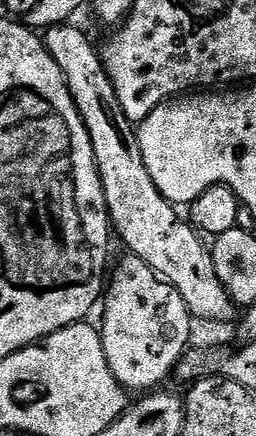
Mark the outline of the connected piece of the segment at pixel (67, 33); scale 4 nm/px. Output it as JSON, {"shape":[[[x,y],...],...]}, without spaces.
{"shape":[[[68,21],[56,27],[48,27],[42,40],[53,61],[57,61],[57,69],[61,69],[69,85],[69,93],[85,121],[85,129],[93,145],[93,153],[107,202],[107,213],[114,234],[118,240],[120,237],[130,254],[145,260],[159,276],[175,286],[192,316],[208,318],[212,321],[232,322],[237,315],[237,306],[217,277],[208,244],[203,244],[204,240],[200,232],[196,231],[184,216],[182,219],[175,212],[178,211],[176,204],[169,202],[159,192],[157,185],[153,185],[153,177],[149,177],[149,169],[145,169],[145,157],[141,157],[141,145],[136,128],[125,117],[125,109],[121,109],[121,101],[117,101],[117,93],[113,89],[107,70],[103,67],[100,48],[97,43],[95,47],[94,41],[81,28],[74,27],[75,25],[74,22]]]}

